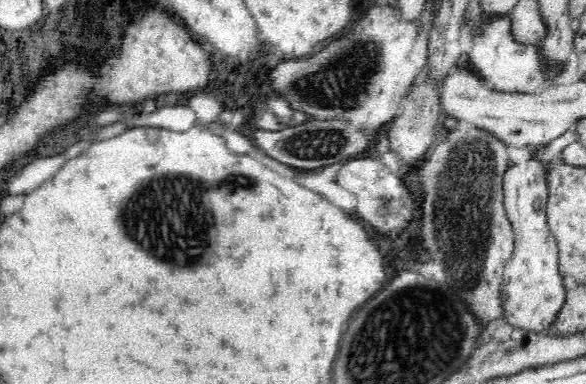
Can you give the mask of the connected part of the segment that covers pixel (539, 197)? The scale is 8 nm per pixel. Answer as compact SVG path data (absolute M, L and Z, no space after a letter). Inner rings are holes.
M527 146L527 148L532 151L531 159L525 164L511 163L512 166L509 166L509 168L507 168L507 172L503 174L503 205L505 205L505 211L507 211L507 219L511 221L511 227L513 227L515 242L511 258L509 258L509 260L505 263L504 273L502 276L503 284L501 286L502 307L504 310L506 321L513 327L519 327L525 329L526 331L535 331L538 333L543 333L545 330L549 329L549 326L551 326L551 324L555 322L557 314L559 314L559 311L561 310L561 308L563 308L563 304L565 304L566 302L563 277L561 277L561 273L559 273L558 248L556 245L555 237L551 234L546 221L546 204L548 201L548 184L546 179L547 167L543 167L542 164L535 160L535 154L538 150L541 149L541 147L543 146Z

